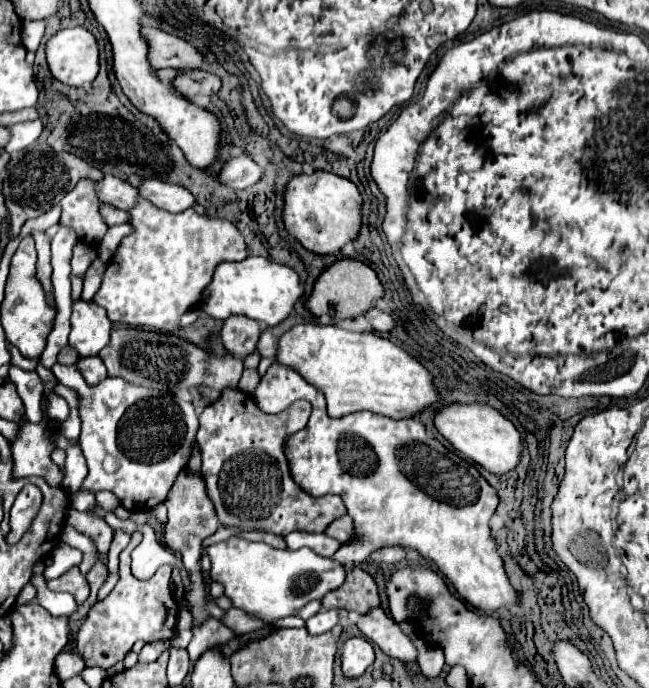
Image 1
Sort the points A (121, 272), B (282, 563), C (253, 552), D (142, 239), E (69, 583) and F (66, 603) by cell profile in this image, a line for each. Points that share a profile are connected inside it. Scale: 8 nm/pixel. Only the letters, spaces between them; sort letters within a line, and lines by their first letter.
A D
B C
E
F

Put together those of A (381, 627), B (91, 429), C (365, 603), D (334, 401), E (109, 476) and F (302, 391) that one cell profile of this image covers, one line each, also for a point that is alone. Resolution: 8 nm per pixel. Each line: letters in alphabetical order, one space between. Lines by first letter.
A
B E
C
D
F

